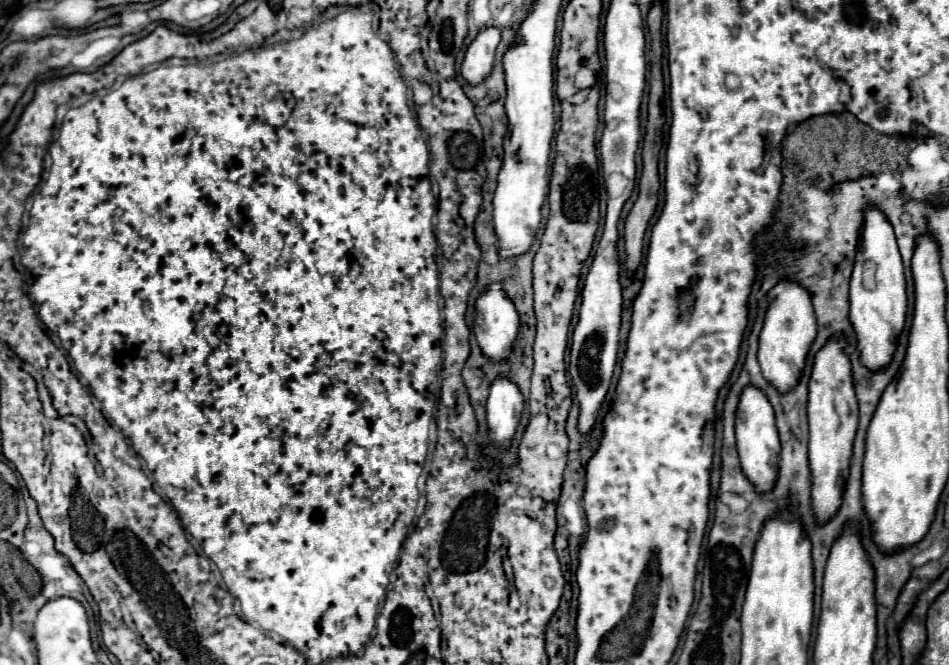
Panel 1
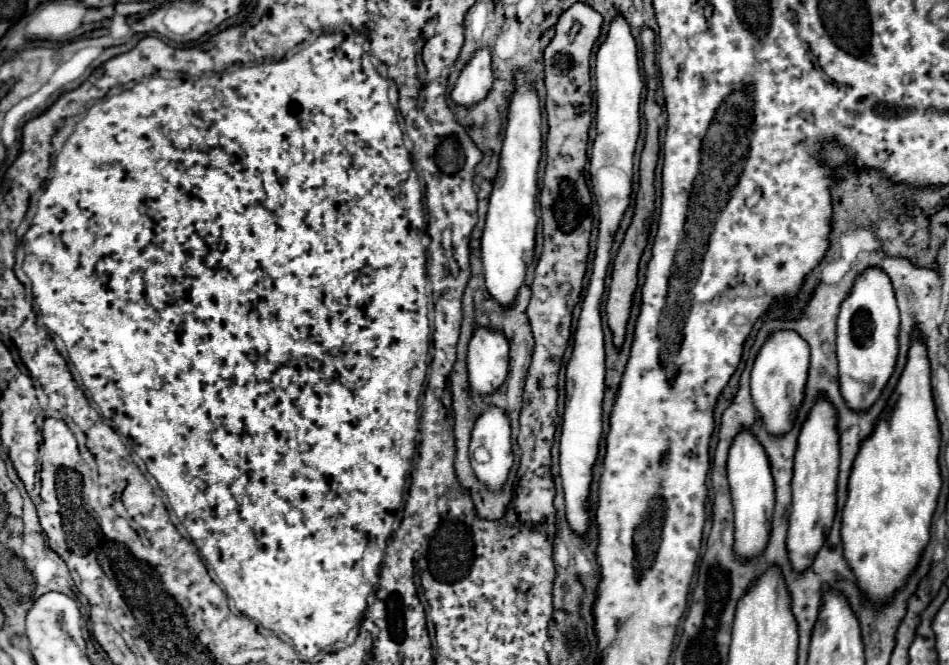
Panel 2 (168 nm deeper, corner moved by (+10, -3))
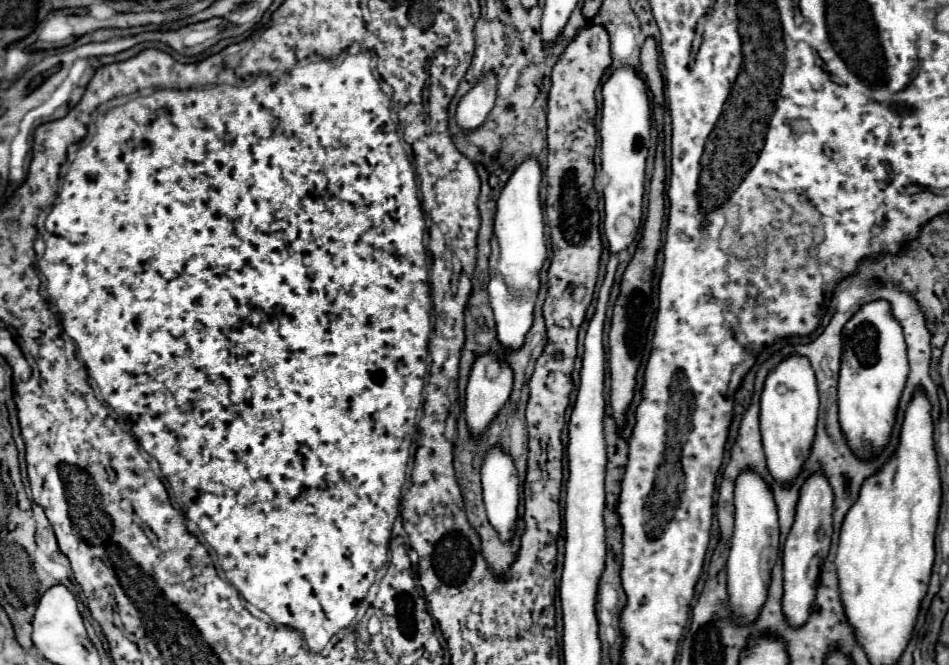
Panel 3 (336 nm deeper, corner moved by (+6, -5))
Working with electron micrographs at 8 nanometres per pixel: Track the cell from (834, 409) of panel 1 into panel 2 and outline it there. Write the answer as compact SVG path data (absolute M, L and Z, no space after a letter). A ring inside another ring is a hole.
M819 398L799 434L793 474L793 504L787 532L787 556L795 572L805 572L805 568L813 564L815 554L821 550L821 544L825 544L825 538L833 524L839 472L839 436L835 430L835 422L835 408L825 398Z

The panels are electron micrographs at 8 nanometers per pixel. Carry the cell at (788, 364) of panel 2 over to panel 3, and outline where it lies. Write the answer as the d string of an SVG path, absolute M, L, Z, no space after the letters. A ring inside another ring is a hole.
M789 354L767 374L761 392L759 418L763 448L767 456L767 468L777 482L787 484L789 480L793 480L797 476L797 470L801 470L805 458L809 456L817 424L817 410L819 410L817 382L809 358L801 354Z

